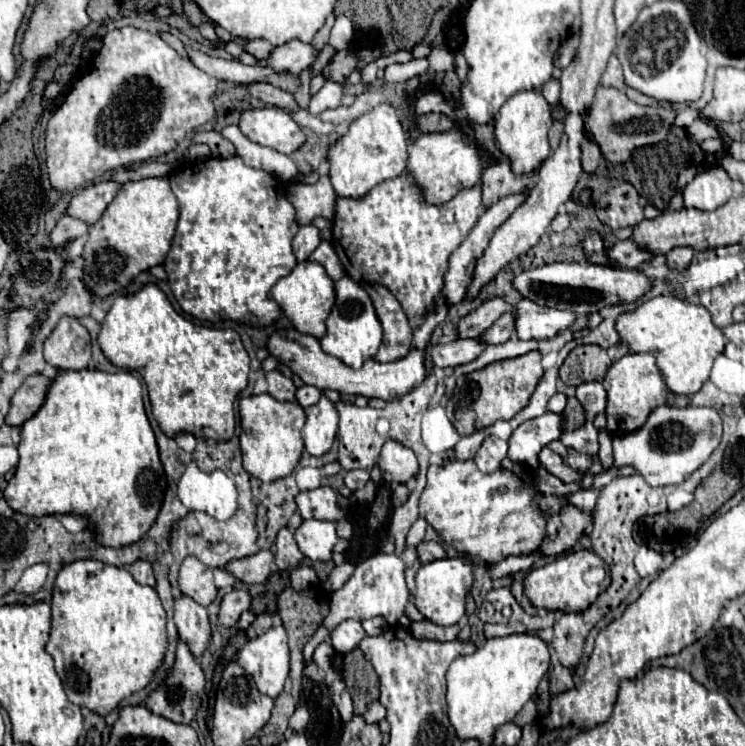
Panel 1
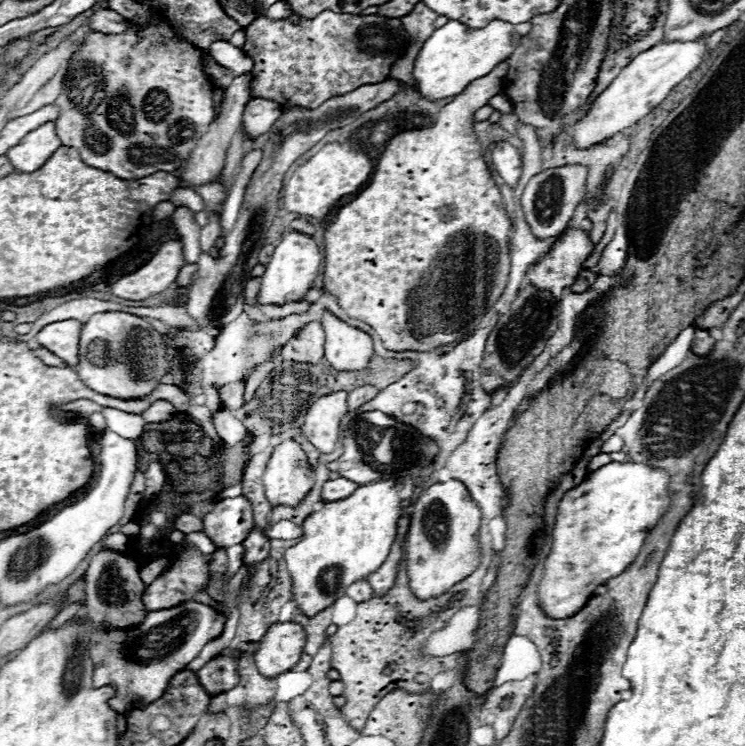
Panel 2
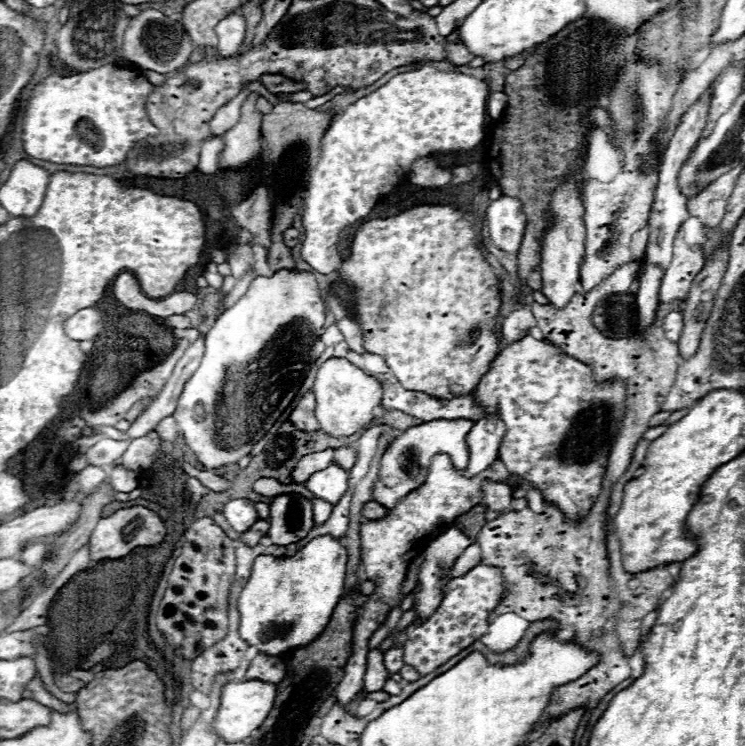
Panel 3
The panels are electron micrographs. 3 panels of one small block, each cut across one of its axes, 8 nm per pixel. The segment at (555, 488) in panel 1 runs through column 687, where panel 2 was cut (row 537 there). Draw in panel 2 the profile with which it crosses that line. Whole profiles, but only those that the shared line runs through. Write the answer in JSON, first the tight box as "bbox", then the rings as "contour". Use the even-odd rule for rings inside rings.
{"bbox":[406,480,482,600],"contour":[[[458,480],[436,482],[426,488],[412,506],[410,528],[406,534],[406,566],[408,566],[408,586],[418,600],[430,600],[446,594],[454,584],[462,582],[470,576],[480,564],[480,544],[478,544],[478,530],[480,530],[482,512],[476,502],[470,498],[466,486]]]}

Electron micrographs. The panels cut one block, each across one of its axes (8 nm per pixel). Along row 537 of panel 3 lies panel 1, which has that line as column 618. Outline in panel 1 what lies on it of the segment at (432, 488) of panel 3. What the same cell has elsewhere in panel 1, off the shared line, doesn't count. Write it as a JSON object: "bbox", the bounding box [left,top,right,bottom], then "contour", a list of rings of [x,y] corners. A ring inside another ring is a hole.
{"bbox":[602,354,670,436],"contour":[[[652,354],[622,356],[620,360],[616,360],[610,366],[602,384],[608,392],[606,418],[608,418],[608,434],[612,434],[612,436],[622,436],[622,434],[640,430],[644,426],[644,422],[648,420],[648,414],[652,410],[656,410],[658,406],[666,406],[668,398],[670,398],[666,380]]]}

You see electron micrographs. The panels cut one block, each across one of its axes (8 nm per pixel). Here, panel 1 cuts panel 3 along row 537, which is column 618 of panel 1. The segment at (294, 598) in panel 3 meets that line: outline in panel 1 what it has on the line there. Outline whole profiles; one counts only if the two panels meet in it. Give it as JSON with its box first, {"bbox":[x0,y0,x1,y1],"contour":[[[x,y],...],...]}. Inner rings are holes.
{"bbox":[616,296,728,396],"contour":[[[658,296],[638,304],[634,312],[618,318],[616,330],[622,342],[630,346],[630,352],[648,352],[656,358],[668,388],[678,396],[692,396],[702,388],[716,356],[728,344],[728,338],[712,324],[710,312],[704,306],[676,296]]]}

